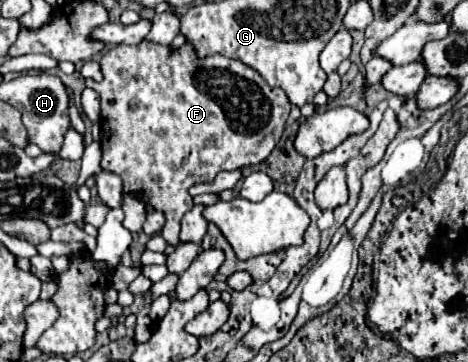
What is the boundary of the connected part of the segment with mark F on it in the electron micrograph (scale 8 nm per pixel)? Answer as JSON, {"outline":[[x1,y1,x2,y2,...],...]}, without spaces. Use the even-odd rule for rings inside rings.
{"outline":[[148,39,138,45,116,45,100,59,100,71,102,81,86,79,86,87,98,91,102,103,102,169,120,175,126,193,142,191,146,205,162,209,166,215,162,237,174,247,180,243,180,219,192,207,188,189,196,183,212,183,220,171,262,163,280,141,290,113,286,93,266,85,254,69,222,55,200,59,190,43,178,51],[164,65,168,67,166,73,162,71]]}

